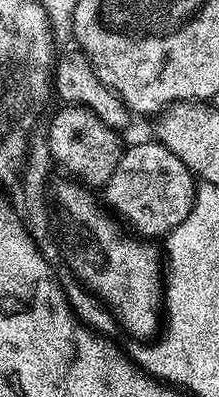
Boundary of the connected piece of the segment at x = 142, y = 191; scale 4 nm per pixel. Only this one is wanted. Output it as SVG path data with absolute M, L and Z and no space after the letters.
M150 143L124 147L123 156L105 185L106 207L120 212L136 228L132 229L140 237L163 238L189 214L195 201L197 180L185 162L177 158L177 154L173 154L163 144Z

